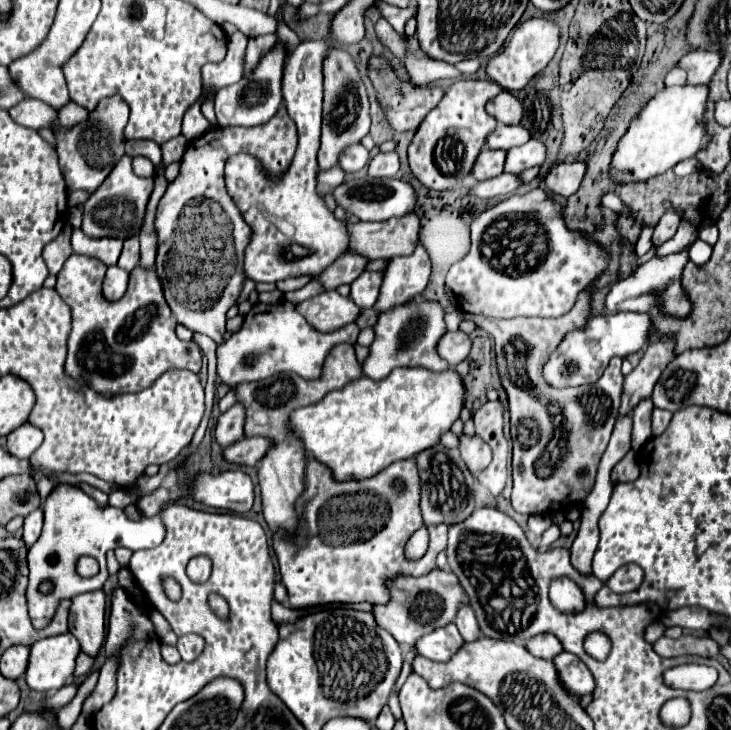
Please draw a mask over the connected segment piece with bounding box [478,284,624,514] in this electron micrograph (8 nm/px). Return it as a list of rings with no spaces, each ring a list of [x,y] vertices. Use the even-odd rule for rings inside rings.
[[[592,284],[584,288],[576,298],[574,308],[560,318],[512,318],[478,322],[478,326],[496,340],[498,370],[502,386],[508,392],[513,444],[511,503],[520,514],[552,514],[572,504],[584,504],[592,486],[588,486],[586,492],[582,492],[580,486],[588,476],[596,478],[600,458],[608,446],[614,422],[618,418],[624,382],[620,372],[622,358],[612,358],[604,374],[594,384],[576,388],[552,388],[544,380],[542,372],[548,356],[558,348],[560,340],[570,330],[584,328],[584,324],[588,324],[592,318],[592,290]],[[582,468],[588,472],[580,478]]]

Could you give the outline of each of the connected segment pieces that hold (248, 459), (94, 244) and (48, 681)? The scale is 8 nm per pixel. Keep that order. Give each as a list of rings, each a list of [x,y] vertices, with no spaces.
[[[244,436],[242,440],[224,448],[224,458],[246,466],[256,466],[260,464],[260,456],[264,456],[266,450],[268,450],[268,440],[264,440],[264,436],[252,436],[252,438]]]
[[[74,230],[72,248],[76,254],[86,254],[102,260],[106,266],[114,266],[122,252],[122,242],[116,238],[88,238],[82,230]]]
[[[68,632],[44,638],[30,648],[26,684],[36,692],[56,692],[74,672],[74,660],[80,652],[78,640]]]

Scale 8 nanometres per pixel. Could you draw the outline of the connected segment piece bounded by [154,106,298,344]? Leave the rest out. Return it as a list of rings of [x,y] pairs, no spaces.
[[[284,106],[268,124],[256,128],[212,128],[188,144],[182,156],[180,174],[168,184],[158,202],[154,218],[154,232],[158,238],[154,270],[162,282],[164,298],[178,324],[210,336],[216,344],[224,342],[226,312],[236,304],[246,280],[244,248],[252,236],[252,228],[248,228],[236,202],[228,196],[224,164],[230,156],[248,152],[260,160],[266,176],[278,182],[292,162],[296,142],[296,124]]]

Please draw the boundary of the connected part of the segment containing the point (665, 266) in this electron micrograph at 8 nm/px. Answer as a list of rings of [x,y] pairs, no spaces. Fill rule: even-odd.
[[[684,248],[680,252],[668,254],[668,256],[656,256],[648,262],[644,262],[642,266],[638,266],[634,270],[634,274],[630,274],[628,278],[616,282],[606,298],[606,312],[614,314],[614,312],[654,312],[654,308],[662,314],[662,316],[670,316],[670,318],[688,318],[692,314],[692,304],[688,300],[688,292],[684,292],[684,286],[680,284],[680,276],[684,270],[684,264],[688,264],[688,250]]]

